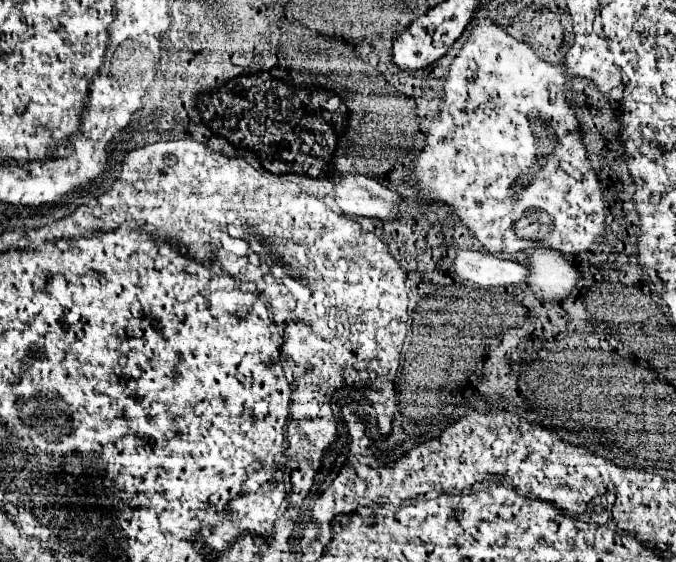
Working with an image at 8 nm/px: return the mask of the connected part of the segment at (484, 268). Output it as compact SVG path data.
M460 250L454 260L454 272L462 280L474 282L480 288L498 288L524 282L530 268L524 264L520 268L520 262L504 260L490 252Z

